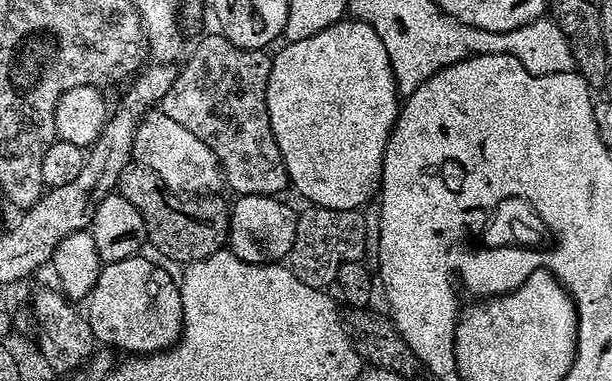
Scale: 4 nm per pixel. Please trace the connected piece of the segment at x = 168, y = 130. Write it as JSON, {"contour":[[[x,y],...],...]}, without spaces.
{"contour":[[[162,109],[148,110],[140,119],[131,154],[138,166],[153,169],[164,187],[172,193],[194,197],[220,190],[218,187],[219,183],[221,187],[221,172],[213,149],[209,149],[205,141],[193,137],[189,129],[177,125],[173,117],[165,117]]]}

